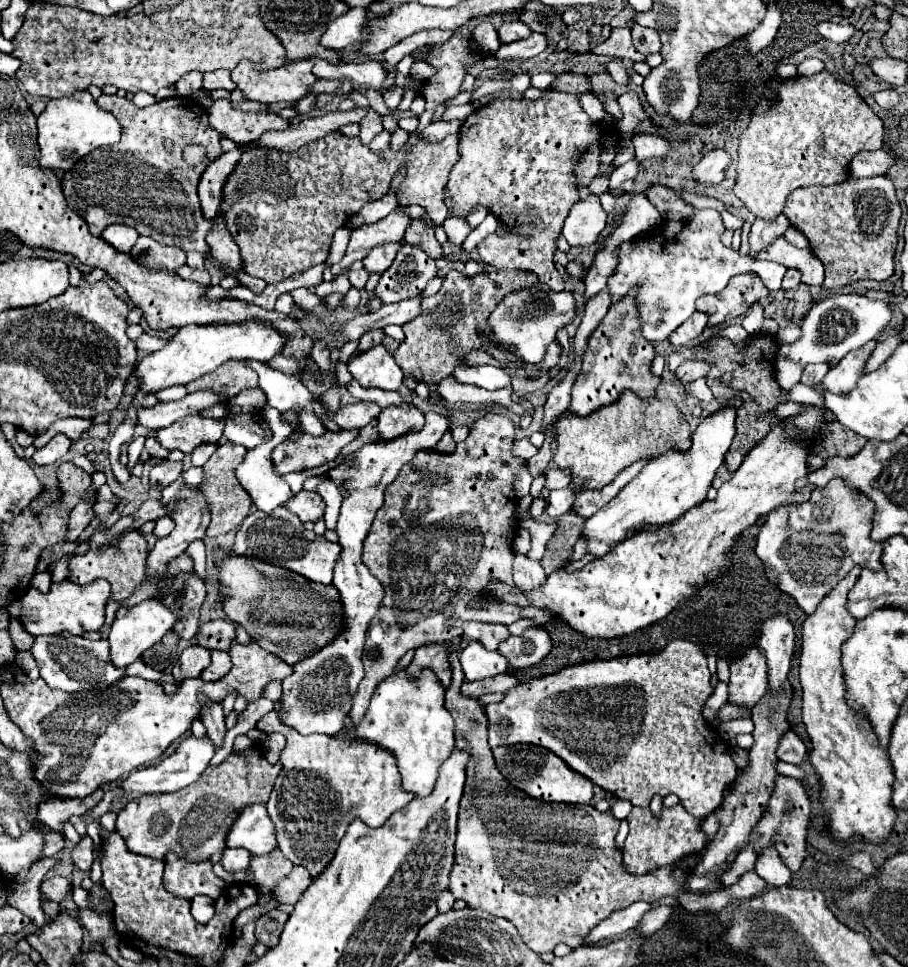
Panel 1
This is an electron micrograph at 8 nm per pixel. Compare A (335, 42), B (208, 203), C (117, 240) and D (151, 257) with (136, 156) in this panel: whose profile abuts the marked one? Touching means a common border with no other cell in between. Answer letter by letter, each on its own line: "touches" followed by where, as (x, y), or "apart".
A: apart
B: touches (197, 187)
C: touches (121, 224)
D: touches (163, 243)

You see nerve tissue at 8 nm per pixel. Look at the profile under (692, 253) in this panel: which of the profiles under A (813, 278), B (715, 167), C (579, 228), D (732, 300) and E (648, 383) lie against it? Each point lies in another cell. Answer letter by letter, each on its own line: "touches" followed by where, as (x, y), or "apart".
A: touches (772, 261)
B: apart
C: apart
D: touches (729, 281)
E: touches (638, 311)

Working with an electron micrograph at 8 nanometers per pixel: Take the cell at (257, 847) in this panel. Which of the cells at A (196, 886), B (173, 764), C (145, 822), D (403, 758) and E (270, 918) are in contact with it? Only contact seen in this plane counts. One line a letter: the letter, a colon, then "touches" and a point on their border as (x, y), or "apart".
A: apart
B: apart
C: touches (235, 819)
D: apart
E: apart

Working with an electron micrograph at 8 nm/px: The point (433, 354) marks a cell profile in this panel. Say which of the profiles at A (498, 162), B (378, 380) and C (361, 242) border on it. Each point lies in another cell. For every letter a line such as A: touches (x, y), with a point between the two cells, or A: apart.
A: touches (503, 270)
B: touches (398, 365)
C: apart

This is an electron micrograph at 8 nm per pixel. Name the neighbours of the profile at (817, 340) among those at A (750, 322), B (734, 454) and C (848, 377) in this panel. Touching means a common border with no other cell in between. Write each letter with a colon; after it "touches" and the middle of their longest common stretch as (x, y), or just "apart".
A: apart
B: touches (775, 352)
C: touches (857, 348)

